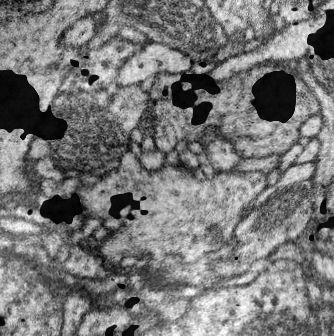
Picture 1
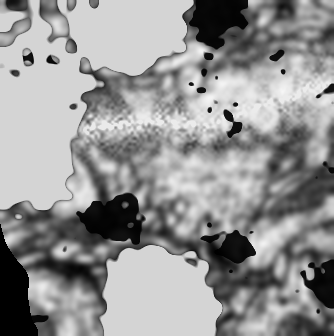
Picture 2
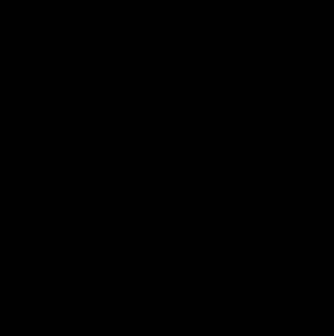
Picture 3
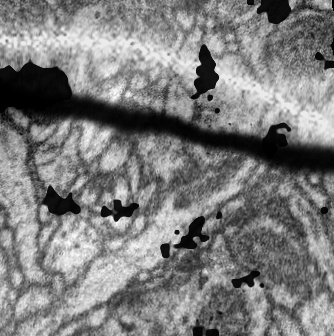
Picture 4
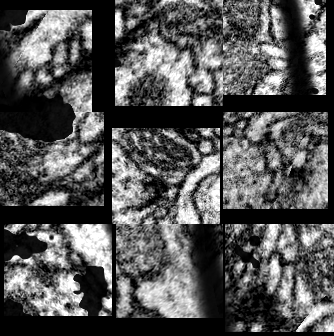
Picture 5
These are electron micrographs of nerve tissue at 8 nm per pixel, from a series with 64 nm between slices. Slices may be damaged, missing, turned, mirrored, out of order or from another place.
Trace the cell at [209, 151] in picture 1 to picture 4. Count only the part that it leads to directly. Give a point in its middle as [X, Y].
[180, 106]

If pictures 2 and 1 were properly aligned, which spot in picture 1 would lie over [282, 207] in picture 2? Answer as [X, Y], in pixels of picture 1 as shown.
[249, 233]

